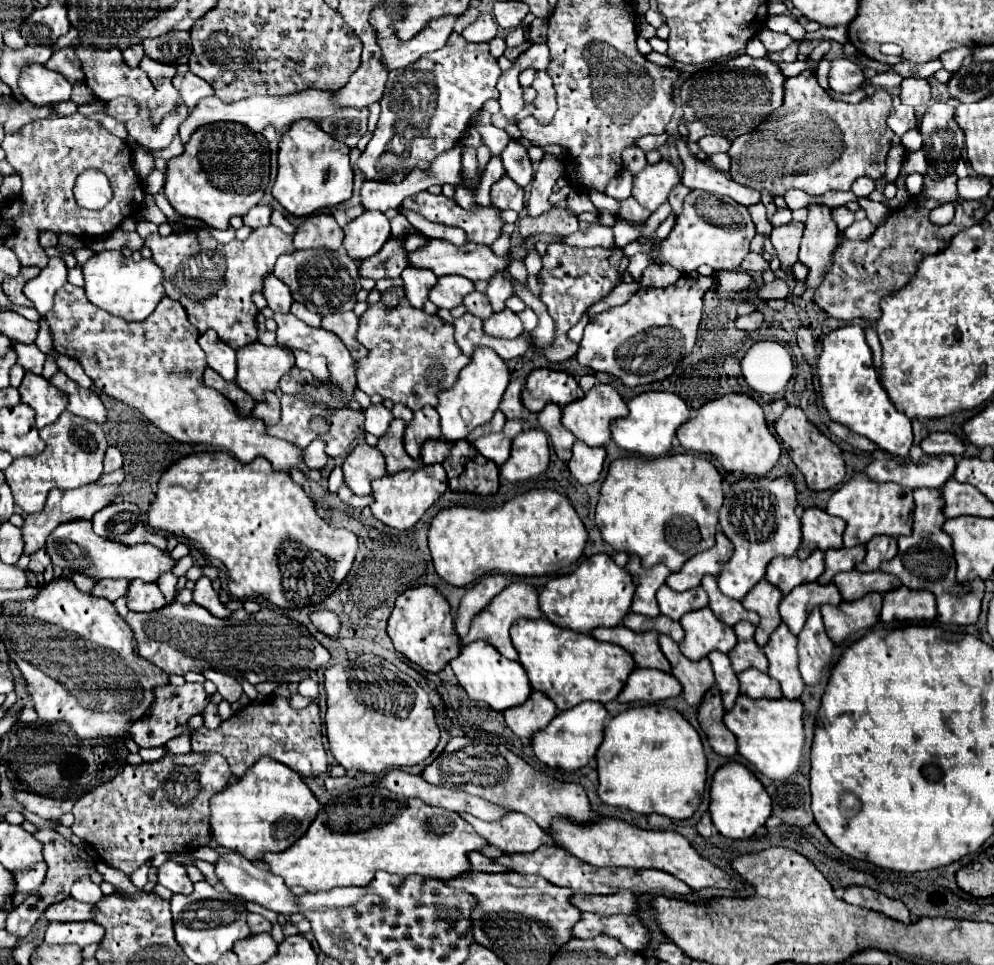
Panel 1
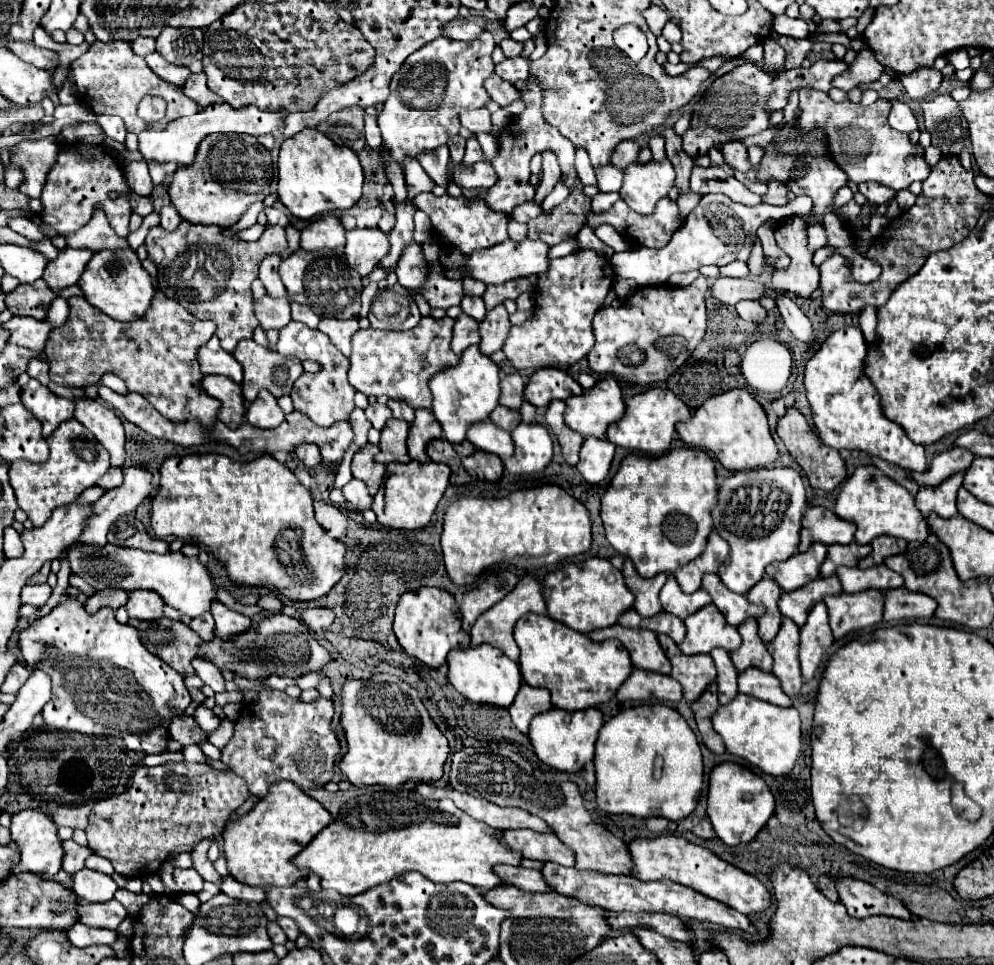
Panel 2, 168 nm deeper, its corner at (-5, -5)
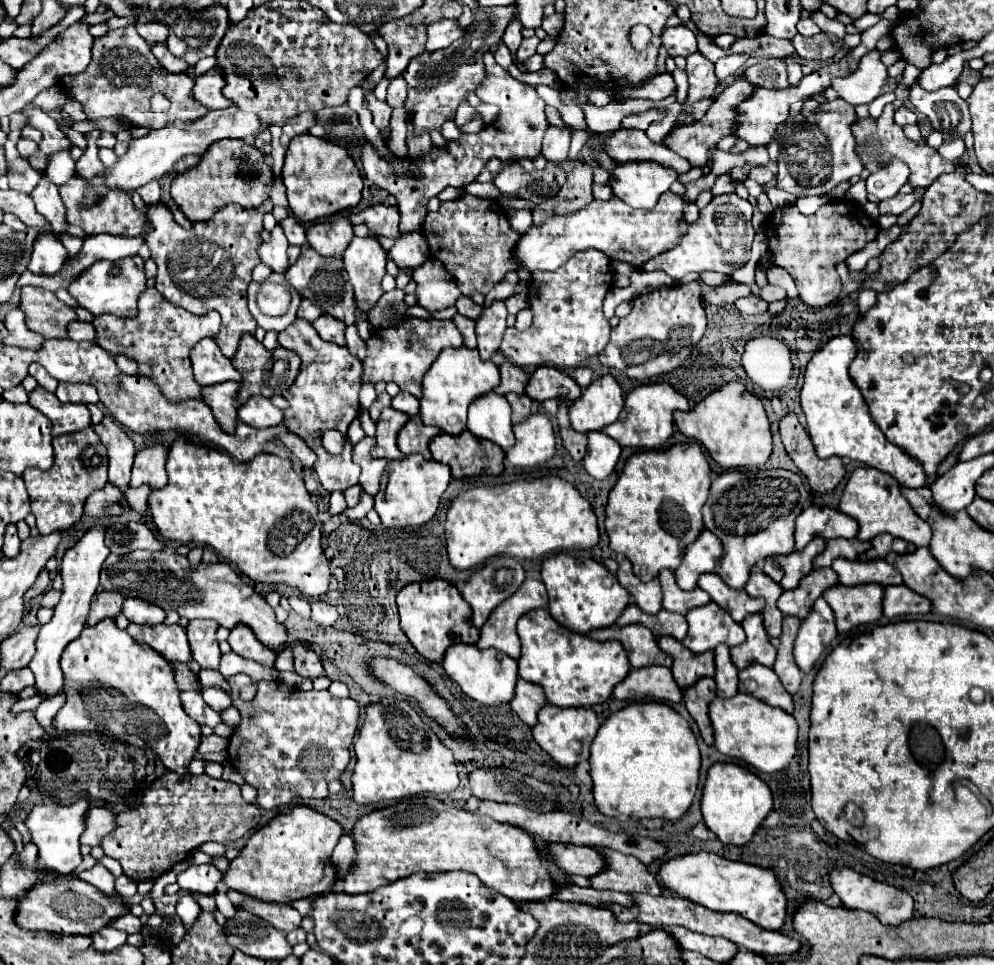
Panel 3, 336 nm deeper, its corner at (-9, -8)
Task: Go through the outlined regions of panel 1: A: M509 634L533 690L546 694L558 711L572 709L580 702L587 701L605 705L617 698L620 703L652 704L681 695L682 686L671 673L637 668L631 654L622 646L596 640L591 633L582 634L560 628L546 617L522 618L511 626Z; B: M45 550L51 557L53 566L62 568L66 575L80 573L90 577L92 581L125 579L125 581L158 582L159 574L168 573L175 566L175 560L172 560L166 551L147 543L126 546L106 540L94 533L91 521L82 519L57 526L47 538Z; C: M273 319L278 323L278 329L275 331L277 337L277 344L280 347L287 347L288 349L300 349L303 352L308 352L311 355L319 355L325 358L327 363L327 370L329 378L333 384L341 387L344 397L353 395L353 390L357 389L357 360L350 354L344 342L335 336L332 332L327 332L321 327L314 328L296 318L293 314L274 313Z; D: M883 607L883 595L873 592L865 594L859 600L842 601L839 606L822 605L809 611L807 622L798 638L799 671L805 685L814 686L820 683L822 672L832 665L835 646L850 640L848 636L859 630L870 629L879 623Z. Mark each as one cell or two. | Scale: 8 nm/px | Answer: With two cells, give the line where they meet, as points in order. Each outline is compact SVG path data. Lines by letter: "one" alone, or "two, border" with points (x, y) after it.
A: two, border (635, 667), (628, 675), (617, 697)
B: one
C: one
D: two, border (819, 607), (825, 633), (835, 645)

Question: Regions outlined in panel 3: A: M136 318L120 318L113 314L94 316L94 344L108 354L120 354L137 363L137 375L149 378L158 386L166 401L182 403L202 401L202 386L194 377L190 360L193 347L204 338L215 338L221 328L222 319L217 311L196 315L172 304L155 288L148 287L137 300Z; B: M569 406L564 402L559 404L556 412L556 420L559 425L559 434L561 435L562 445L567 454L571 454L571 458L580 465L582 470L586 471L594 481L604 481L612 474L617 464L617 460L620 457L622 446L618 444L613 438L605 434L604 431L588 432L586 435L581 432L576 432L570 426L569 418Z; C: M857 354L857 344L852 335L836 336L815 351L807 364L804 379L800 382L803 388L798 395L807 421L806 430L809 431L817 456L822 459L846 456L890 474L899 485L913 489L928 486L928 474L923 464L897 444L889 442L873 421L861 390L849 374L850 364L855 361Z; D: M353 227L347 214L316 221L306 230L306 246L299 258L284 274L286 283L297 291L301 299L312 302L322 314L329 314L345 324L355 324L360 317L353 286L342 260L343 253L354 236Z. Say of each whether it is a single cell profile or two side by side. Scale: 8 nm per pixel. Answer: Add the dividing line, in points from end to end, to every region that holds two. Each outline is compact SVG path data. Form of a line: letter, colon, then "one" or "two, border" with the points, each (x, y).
A: one
B: two, border (586, 434), (587, 447), (580, 465)
C: one
D: two, border (306, 246), (322, 255), (333, 255), (341, 258)

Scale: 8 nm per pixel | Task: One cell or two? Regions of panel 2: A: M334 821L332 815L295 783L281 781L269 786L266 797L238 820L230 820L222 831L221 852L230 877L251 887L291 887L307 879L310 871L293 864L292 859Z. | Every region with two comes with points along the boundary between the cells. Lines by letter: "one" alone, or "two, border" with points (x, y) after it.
A: one

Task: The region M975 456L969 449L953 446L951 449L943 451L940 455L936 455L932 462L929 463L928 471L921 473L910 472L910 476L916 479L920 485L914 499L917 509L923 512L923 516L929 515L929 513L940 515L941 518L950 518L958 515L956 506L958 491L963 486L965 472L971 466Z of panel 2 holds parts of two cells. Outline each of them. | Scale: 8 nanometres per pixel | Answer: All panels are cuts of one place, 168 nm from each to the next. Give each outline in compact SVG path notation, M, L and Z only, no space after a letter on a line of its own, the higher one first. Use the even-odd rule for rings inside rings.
M953 446L936 455L929 463L928 471L910 472L910 476L916 479L920 486L936 487L951 475L966 472L975 456L969 449Z
M965 472L953 474L936 487L920 486L914 496L917 509L923 512L923 516L929 513L940 515L941 518L958 515L956 500L964 483L964 475Z

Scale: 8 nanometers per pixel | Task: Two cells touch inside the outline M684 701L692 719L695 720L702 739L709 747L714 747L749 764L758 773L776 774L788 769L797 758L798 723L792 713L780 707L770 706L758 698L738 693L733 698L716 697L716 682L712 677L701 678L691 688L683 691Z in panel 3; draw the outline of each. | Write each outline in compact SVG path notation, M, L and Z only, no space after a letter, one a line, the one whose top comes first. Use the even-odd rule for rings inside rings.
M712 677L699 679L691 688L683 691L683 696L683 704L697 723L705 744L714 747L714 731L709 717L709 703L716 697L715 679Z
M738 693L733 698L715 697L709 703L709 717L714 731L714 748L736 761L749 764L758 773L780 773L797 760L795 754L800 751L797 719L780 707Z

